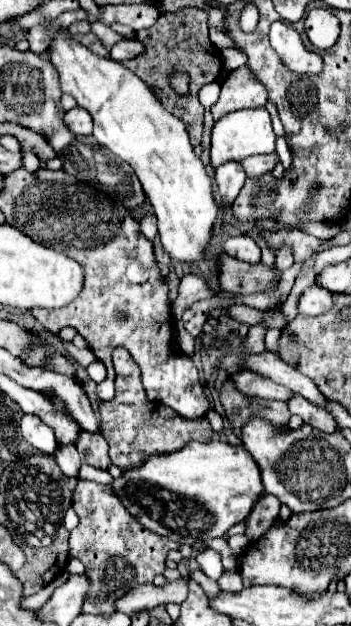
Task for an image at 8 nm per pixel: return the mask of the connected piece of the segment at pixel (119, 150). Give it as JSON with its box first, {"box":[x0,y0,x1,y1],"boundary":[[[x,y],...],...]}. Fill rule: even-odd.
{"box":[47,32,219,262],"boundary":[[[57,32],[51,44],[51,50],[47,50],[47,56],[51,64],[59,70],[61,78],[61,90],[65,94],[71,94],[81,108],[85,108],[95,122],[93,136],[95,140],[109,148],[113,154],[123,158],[131,168],[137,172],[141,186],[153,206],[153,212],[157,216],[159,226],[159,238],[163,244],[163,250],[179,262],[199,262],[205,258],[205,250],[213,236],[213,224],[219,214],[219,206],[213,198],[213,182],[205,172],[203,162],[193,154],[193,146],[189,142],[185,124],[169,114],[163,104],[157,100],[157,96],[151,92],[151,88],[137,78],[131,70],[127,70],[123,64],[111,60],[111,58],[99,58],[89,48],[79,46],[71,40],[69,32]]]}

